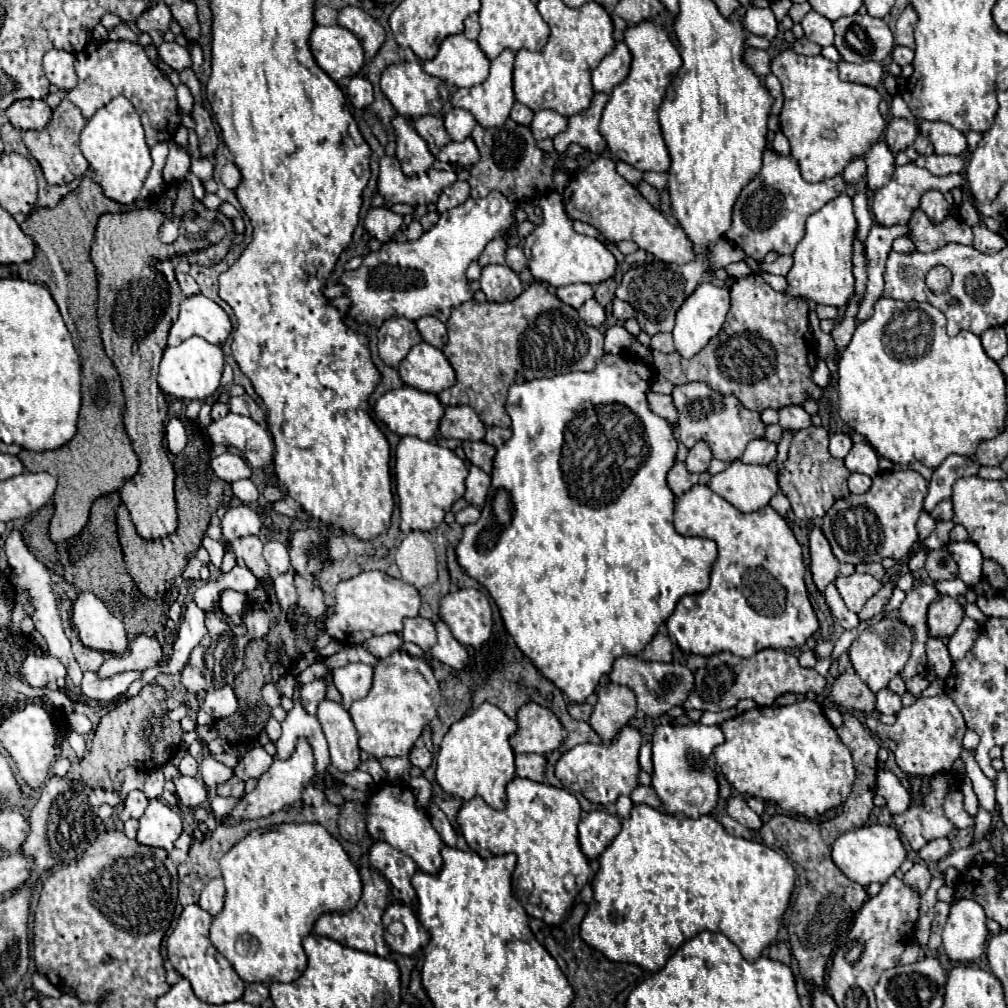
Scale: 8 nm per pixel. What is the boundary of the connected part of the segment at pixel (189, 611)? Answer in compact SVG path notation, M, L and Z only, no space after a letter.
M188 601L184 615L180 619L178 625L178 635L176 635L176 643L174 643L174 653L170 657L168 663L164 665L156 665L152 669L146 669L142 673L140 679L136 679L130 687L128 687L128 697L134 697L140 693L140 689L148 683L152 683L160 673L180 673L184 669L184 665L188 663L188 657L192 653L192 649L202 641L202 637L206 635L206 625L204 625L204 611L194 603Z

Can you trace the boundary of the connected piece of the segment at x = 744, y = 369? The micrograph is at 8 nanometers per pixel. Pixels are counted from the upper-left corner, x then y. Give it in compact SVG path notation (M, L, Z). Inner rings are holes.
M758 273L734 279L734 285L730 287L730 297L732 307L728 319L724 323L722 333L714 337L712 343L708 343L694 359L688 361L678 353L664 355L654 351L654 369L674 385L702 381L714 391L720 391L722 395L738 397L746 409L758 413L768 407L780 409L786 405L802 405L806 395L820 399L822 389L812 381L812 371L818 357L818 341L812 337L812 331L808 327L808 303L800 297L774 291Z

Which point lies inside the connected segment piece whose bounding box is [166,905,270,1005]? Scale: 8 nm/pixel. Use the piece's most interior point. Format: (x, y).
(189, 950)

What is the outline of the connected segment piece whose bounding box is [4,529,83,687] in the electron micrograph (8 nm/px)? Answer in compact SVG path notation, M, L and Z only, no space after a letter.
M12 529L10 535L6 537L6 545L4 545L4 551L8 555L8 565L12 567L14 571L14 585L18 591L24 591L28 595L28 601L34 609L34 615L32 615L32 621L36 625L36 629L44 635L46 643L48 643L48 651L50 655L54 655L56 659L60 659L60 663L66 667L68 671L68 677L72 679L74 687L80 687L80 681L83 678L82 669L80 665L76 663L74 655L72 655L72 649L70 649L70 641L66 639L64 635L64 627L60 623L60 615L58 615L58 603L56 603L56 595L52 591L52 579L50 579L50 571L28 551L28 547L24 545L22 541L22 533L18 529Z

